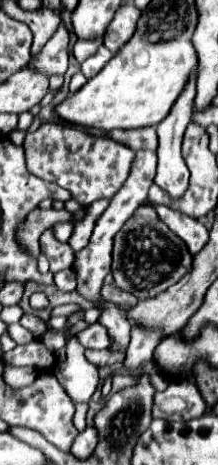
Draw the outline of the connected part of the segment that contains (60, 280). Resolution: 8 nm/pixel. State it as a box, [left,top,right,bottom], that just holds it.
[54,269,76,291]

